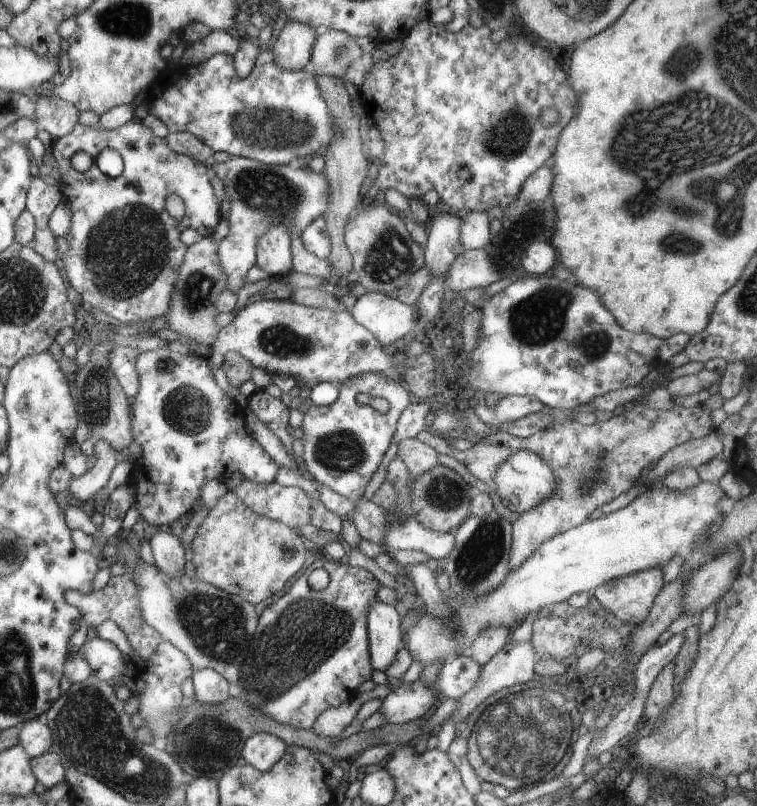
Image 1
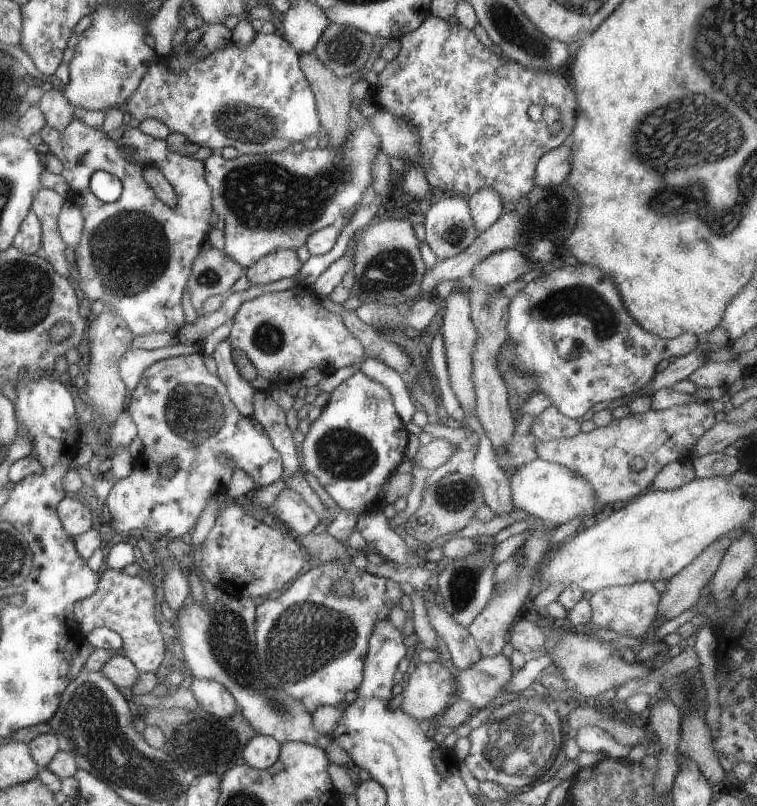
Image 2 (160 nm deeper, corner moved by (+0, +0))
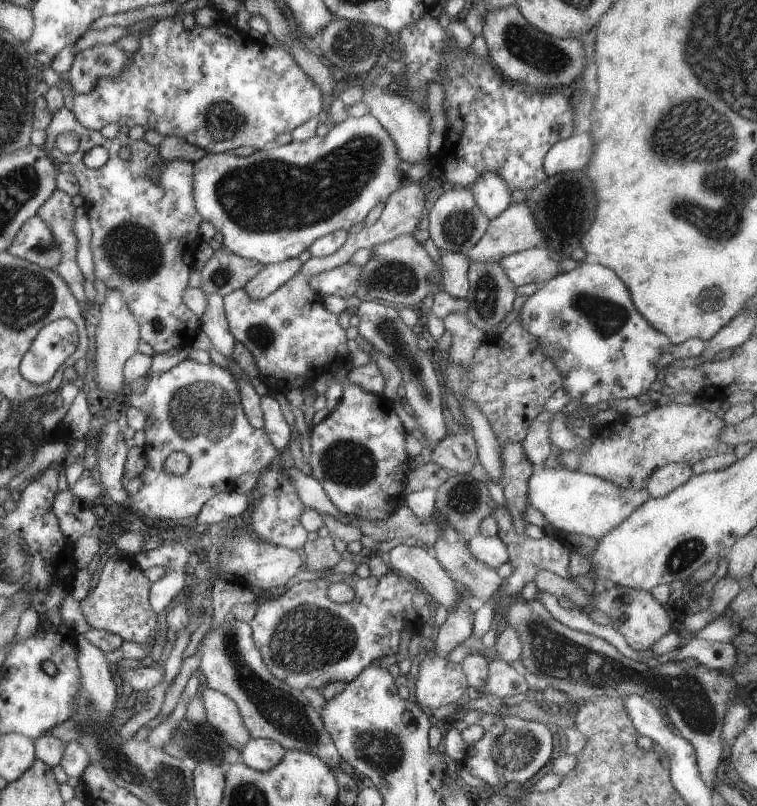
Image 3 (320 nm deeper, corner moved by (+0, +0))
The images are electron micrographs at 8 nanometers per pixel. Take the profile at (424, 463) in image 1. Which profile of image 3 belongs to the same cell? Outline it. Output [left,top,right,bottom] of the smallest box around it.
[430,429,478,473]

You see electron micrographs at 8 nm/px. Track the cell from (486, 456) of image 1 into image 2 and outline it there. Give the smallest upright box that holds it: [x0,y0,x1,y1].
[493,416,537,473]

